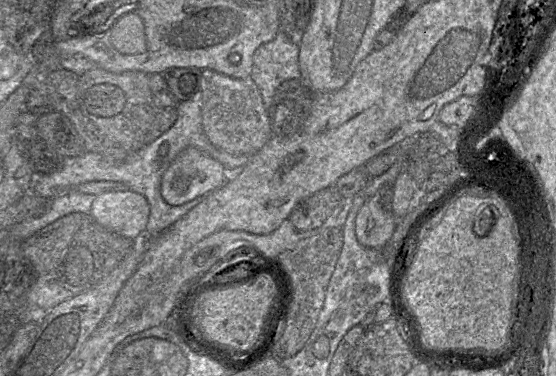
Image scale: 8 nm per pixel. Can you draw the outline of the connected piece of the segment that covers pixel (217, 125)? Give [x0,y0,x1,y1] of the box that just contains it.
[200,69,273,155]

